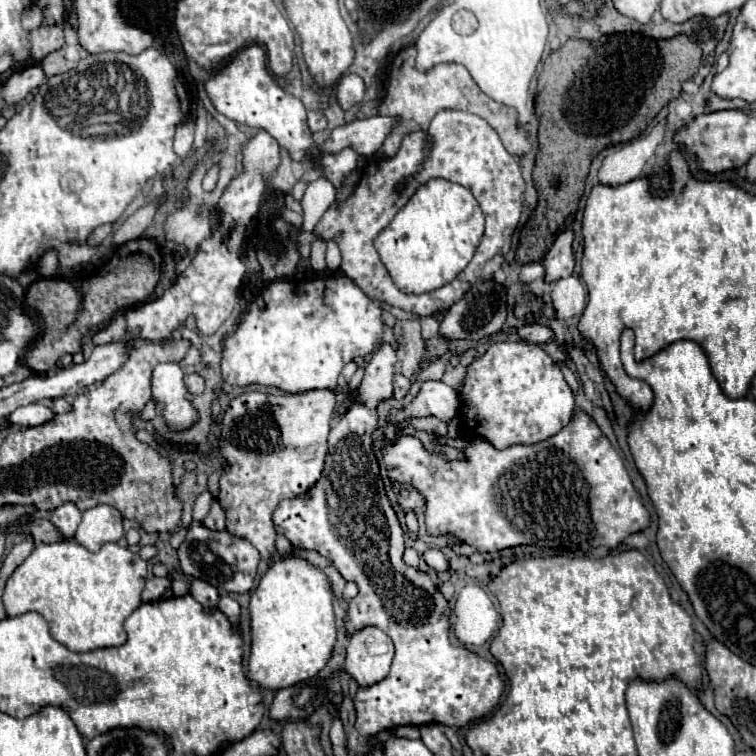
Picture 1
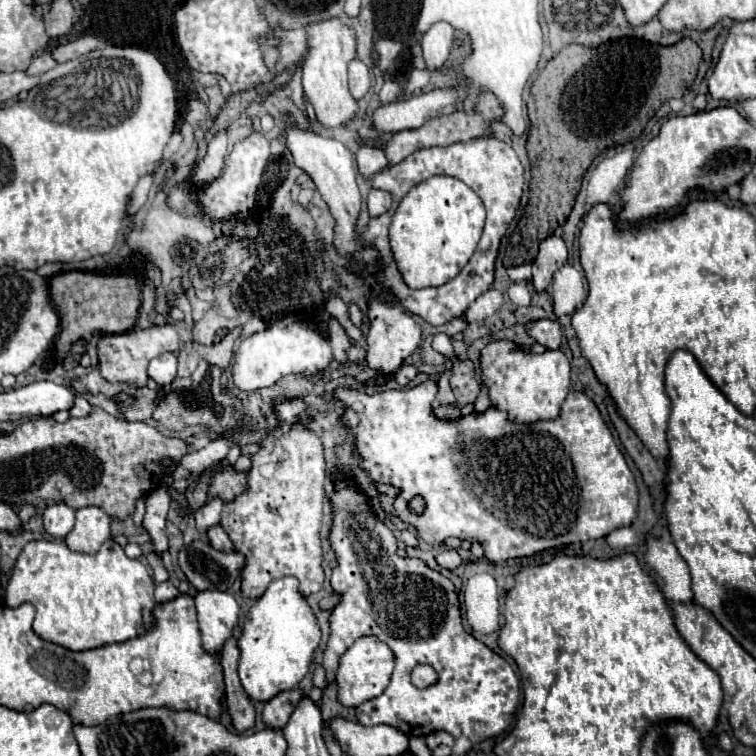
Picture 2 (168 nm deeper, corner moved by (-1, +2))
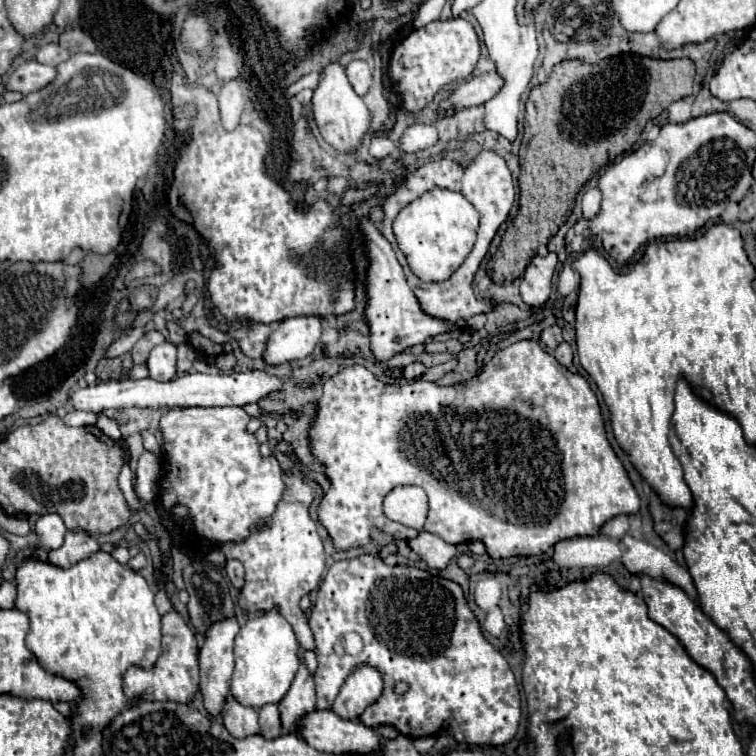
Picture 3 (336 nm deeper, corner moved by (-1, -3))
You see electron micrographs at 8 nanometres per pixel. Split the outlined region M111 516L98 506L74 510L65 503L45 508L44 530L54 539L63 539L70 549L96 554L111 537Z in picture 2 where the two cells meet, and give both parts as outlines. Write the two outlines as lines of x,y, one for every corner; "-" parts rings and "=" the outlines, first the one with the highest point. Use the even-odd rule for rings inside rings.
65,503
53,504
45,508
43,514
44,530
54,539
63,539
75,526
76,511
=
88,506
76,511
73,530
63,538
70,549
86,554
96,554
111,537
111,516
98,506

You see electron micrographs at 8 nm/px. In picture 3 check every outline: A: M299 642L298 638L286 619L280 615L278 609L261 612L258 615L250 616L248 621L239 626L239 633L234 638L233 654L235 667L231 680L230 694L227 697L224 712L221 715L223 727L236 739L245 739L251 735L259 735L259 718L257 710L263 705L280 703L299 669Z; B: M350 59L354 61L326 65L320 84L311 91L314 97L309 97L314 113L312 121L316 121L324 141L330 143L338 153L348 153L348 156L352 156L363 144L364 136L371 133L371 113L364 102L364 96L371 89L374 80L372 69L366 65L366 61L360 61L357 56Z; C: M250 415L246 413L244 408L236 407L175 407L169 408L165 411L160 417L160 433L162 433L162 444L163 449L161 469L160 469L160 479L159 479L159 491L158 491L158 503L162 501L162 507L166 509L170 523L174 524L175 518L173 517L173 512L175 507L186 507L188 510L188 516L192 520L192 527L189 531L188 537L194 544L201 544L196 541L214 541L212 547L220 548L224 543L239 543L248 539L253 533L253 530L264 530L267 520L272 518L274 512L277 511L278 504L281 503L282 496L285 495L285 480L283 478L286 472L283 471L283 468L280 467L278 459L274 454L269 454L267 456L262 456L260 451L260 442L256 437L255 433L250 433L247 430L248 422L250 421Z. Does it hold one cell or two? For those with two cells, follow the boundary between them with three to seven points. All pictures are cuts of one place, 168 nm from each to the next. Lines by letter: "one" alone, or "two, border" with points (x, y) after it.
A: two, border (231, 696), (241, 704), (251, 706), (256, 710)
B: two, border (344, 63), (344, 72), (349, 85), (363, 98)
C: one

